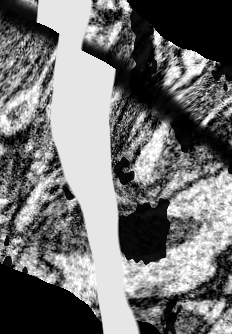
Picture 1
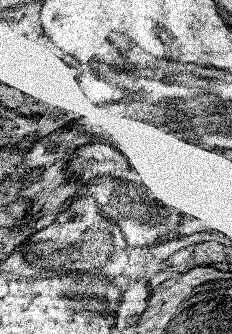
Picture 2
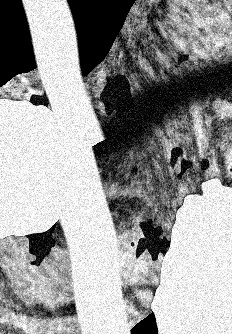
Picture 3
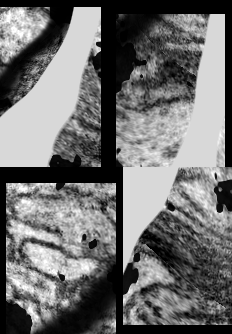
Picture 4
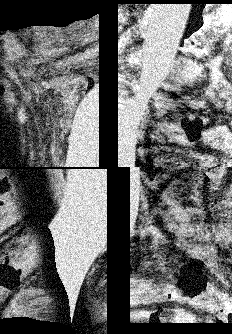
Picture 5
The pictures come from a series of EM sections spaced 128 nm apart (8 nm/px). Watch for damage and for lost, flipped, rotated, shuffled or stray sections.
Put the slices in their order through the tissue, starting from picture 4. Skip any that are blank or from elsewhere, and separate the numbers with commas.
4, 5, 2, 3, 1

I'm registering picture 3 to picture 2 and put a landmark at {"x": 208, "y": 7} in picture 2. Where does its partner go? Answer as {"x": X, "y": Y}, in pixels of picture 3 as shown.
{"x": 18, "y": 295}

